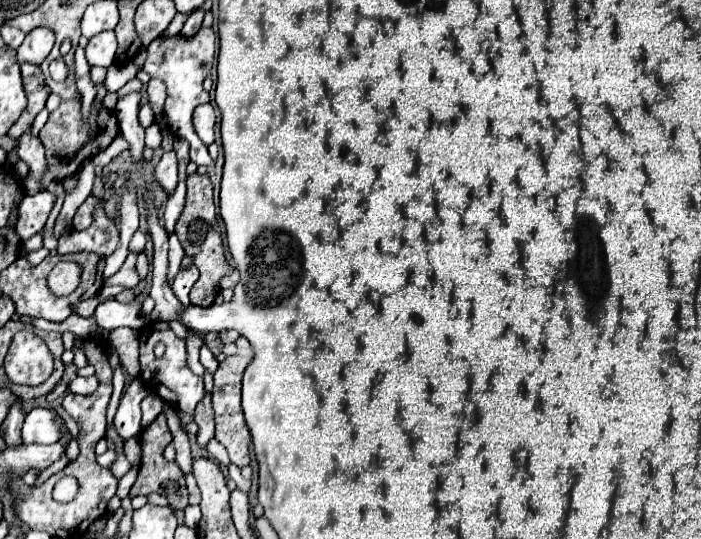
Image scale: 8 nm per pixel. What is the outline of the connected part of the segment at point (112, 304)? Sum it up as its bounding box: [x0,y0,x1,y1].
[96,299,146,331]

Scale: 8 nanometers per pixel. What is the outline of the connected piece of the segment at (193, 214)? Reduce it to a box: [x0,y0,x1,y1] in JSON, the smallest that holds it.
[174,173,232,307]

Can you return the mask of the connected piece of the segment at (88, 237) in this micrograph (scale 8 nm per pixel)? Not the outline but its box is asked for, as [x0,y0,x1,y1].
[58,207,119,257]

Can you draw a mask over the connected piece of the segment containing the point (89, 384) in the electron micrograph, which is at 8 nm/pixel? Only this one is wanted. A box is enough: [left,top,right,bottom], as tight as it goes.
[68,375,98,395]

